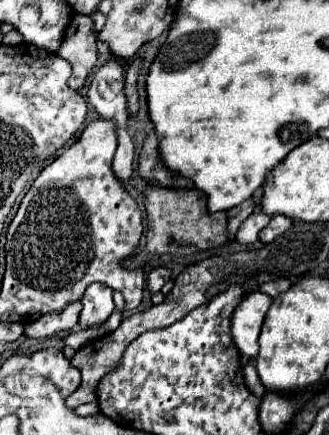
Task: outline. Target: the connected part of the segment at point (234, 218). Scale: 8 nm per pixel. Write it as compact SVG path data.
M247 199L245 203L241 203L239 207L233 207L233 209L229 209L227 211L227 233L229 233L229 243L231 241L235 241L235 233L237 233L237 227L255 211L257 207L253 205L253 199Z

